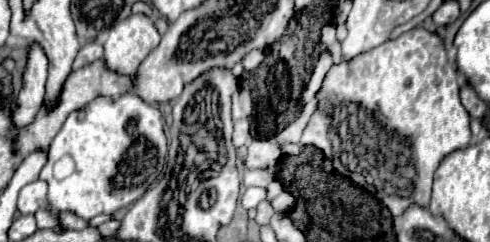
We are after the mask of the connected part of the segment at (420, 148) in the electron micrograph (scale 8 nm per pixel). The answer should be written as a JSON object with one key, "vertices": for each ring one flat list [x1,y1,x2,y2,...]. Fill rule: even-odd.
{"vertices":[[415,27,411,31,405,31,403,35,399,35,397,39,389,39,387,43,381,43,379,47,365,51,363,55,357,55,355,59,349,61,339,61,335,65,331,65,331,69,327,71,321,89,317,91,317,111,311,115,303,135,301,135,301,145,313,145,319,147,325,157,329,157,333,161,335,171,339,171,341,175,349,177,351,181,355,181,357,185,361,185,363,189,367,189,371,195,375,195,393,215,401,215,411,203,419,203,423,207,427,207,429,197,431,197,431,183,433,183,433,173,437,169,437,165,441,163,441,159,445,155,449,155,455,149,463,149,469,145,471,141,471,129,469,129,469,113,461,103,459,97,459,79,457,79,457,67,449,61,447,51,445,51,445,41,443,35,439,35,437,31,429,31,423,27]]}

